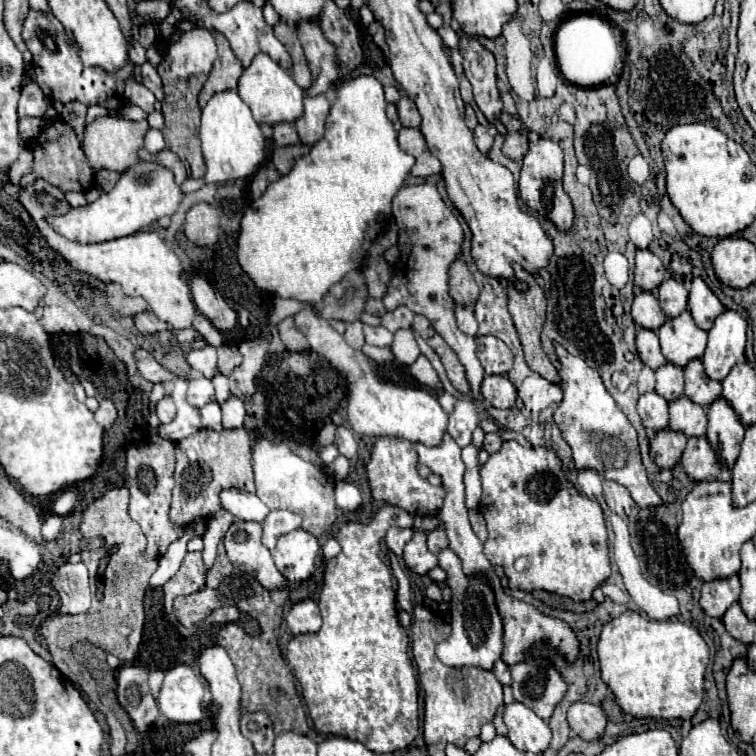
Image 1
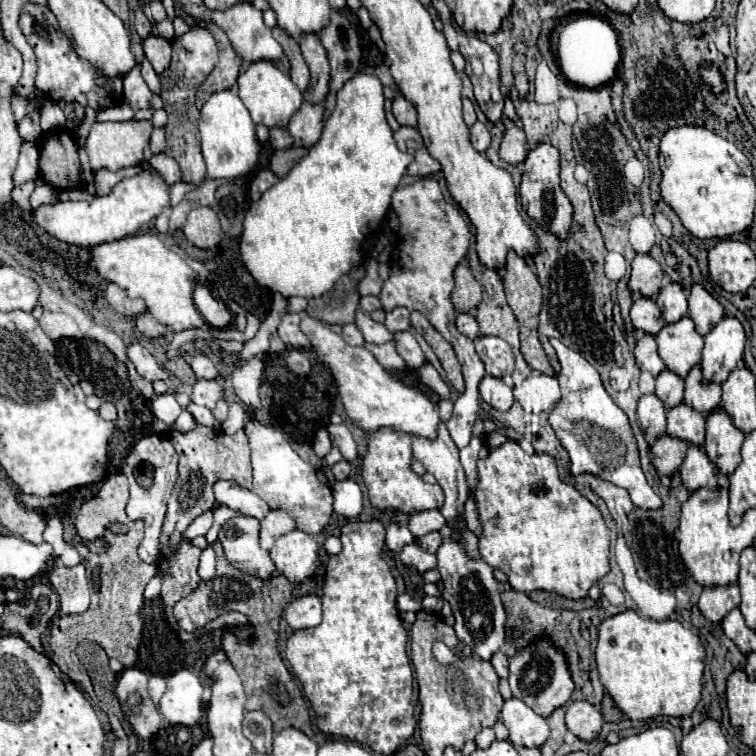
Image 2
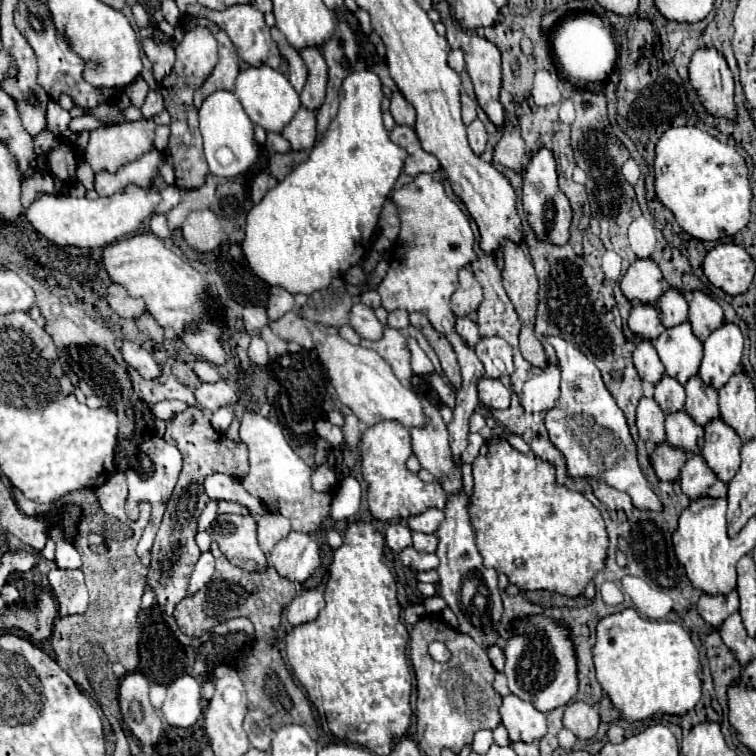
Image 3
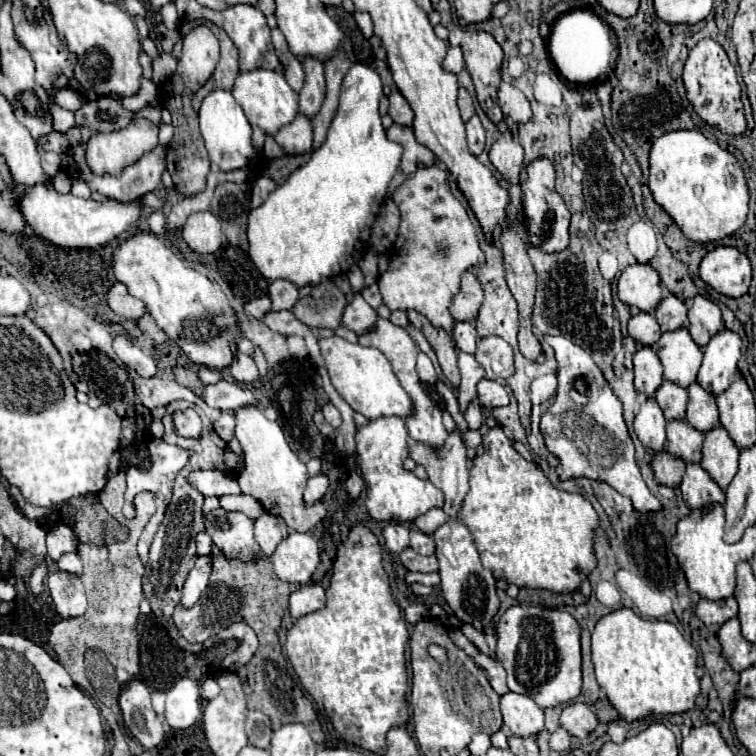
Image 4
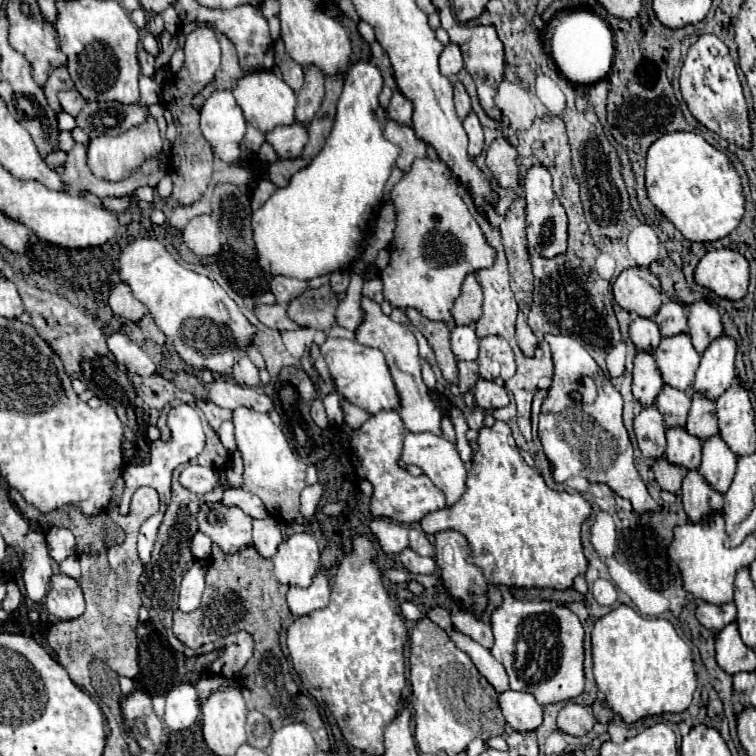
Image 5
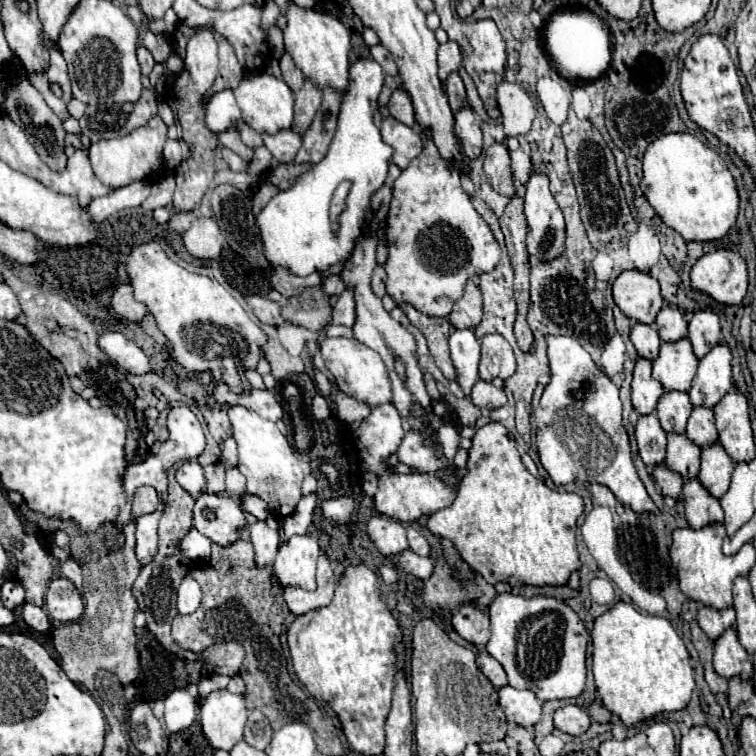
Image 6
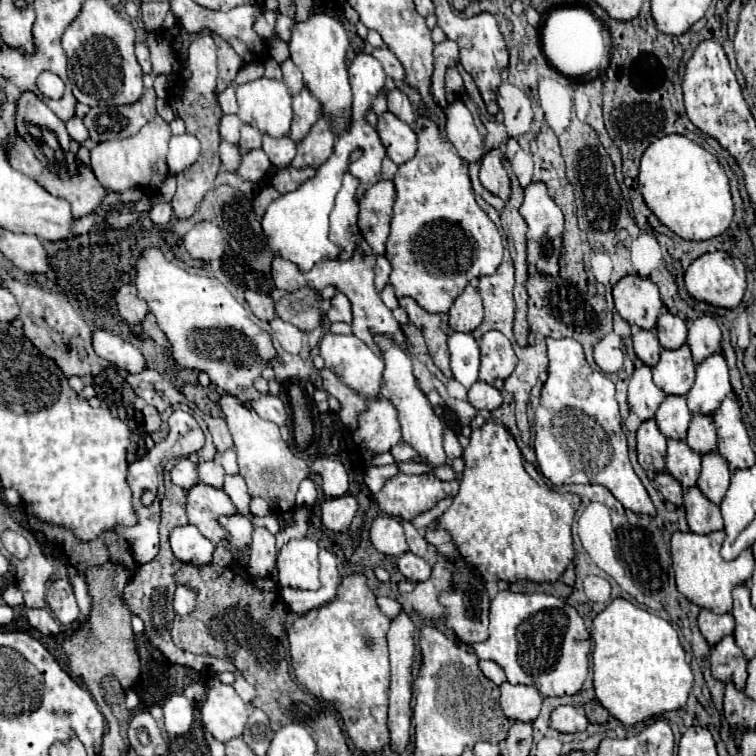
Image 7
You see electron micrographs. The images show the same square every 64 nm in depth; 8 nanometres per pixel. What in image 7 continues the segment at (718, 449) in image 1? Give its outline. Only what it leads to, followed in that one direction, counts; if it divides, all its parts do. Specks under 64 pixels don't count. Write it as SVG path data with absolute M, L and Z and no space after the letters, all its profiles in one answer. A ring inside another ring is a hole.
M710 452L710 454L702 456L702 472L700 472L696 486L710 502L720 504L728 490L730 476L732 476L732 472L730 472L728 464L724 462L724 458L716 452Z

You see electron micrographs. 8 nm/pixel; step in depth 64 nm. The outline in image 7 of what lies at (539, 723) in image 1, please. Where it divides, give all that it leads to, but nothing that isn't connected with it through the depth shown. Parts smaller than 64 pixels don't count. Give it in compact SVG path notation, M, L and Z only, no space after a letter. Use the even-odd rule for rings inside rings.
M500 684L500 706L510 720L534 722L540 714L542 696L536 686L528 684Z

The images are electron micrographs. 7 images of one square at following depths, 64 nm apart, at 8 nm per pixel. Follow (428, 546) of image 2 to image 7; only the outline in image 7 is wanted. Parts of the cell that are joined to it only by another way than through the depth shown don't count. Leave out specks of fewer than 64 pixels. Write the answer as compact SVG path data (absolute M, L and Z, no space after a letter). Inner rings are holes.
M402 520L402 528L404 528L404 534L406 534L406 542L410 546L410 552L416 554L416 556L424 556L426 550L428 550L428 544L426 544L422 532L416 530L408 520Z

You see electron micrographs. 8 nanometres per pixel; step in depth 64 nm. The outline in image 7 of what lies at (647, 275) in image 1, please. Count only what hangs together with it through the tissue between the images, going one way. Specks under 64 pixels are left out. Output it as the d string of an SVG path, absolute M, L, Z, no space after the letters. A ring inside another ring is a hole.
M626 276L614 286L614 304L618 314L636 328L652 330L662 312L658 286L650 278Z

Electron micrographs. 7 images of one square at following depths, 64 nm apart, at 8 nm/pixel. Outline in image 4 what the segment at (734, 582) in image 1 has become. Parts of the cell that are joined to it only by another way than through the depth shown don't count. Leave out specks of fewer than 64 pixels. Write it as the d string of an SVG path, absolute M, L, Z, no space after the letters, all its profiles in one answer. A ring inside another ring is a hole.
M702 598L696 606L696 616L710 628L722 626L726 620L734 618L736 614L738 614L738 604L734 598L726 598L726 600Z

